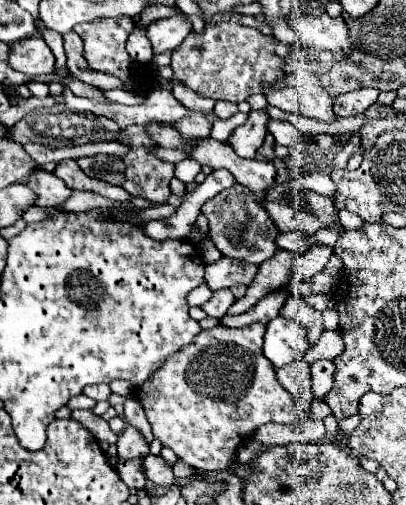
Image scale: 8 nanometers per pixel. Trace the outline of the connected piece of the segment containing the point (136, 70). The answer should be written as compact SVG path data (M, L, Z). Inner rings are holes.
M105 18L105 20L95 20L95 22L87 22L87 24L79 24L74 26L73 30L79 34L85 44L83 56L87 60L87 64L97 70L97 72L105 72L111 74L115 78L119 78L121 82L147 82L149 86L155 82L155 74L151 72L151 66L145 64L145 68L137 62L133 62L129 58L129 52L125 48L127 44L127 36L133 32L135 24L131 18L121 18L121 22L117 18Z

